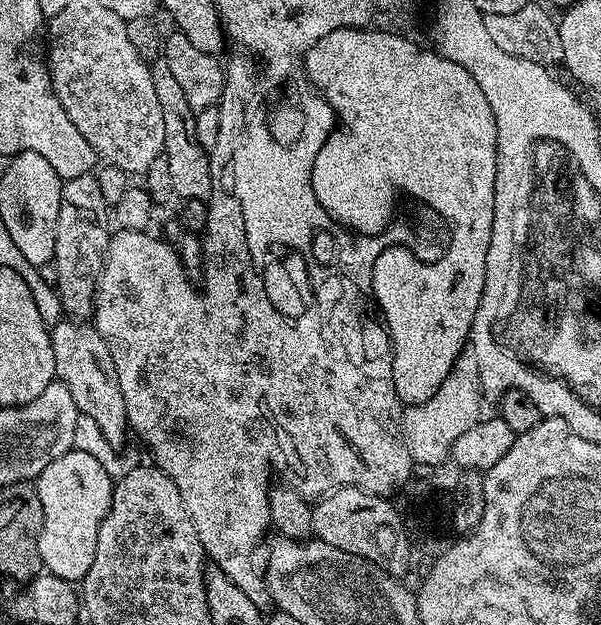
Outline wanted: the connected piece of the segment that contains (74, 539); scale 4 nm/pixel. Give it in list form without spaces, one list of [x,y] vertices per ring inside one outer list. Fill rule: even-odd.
[[[71,450],[60,454],[56,462],[48,462],[36,477],[36,487],[42,507],[42,529],[38,549],[43,569],[49,575],[80,582],[92,570],[92,558],[96,558],[96,538],[100,534],[100,522],[110,509],[114,480],[104,466],[92,454]]]

